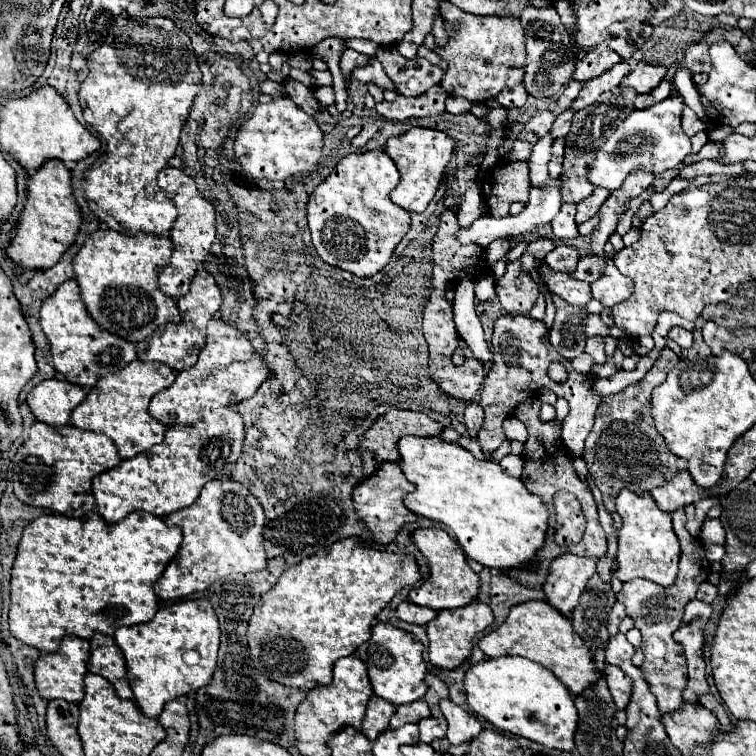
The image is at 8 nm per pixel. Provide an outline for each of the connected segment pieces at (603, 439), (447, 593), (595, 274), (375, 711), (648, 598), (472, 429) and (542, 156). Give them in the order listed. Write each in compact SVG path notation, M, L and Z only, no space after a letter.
M663 348L661 358L645 374L643 380L627 386L617 394L603 396L601 406L597 408L597 414L595 414L595 426L589 438L585 440L583 460L587 464L591 478L595 481L595 486L603 494L603 502L609 514L613 516L615 528L621 526L621 516L615 510L615 496L619 494L621 488L629 488L641 494L655 486L661 486L661 482L667 482L679 470L687 470L687 462L669 452L663 438L657 436L657 430L653 430L653 418L649 418L649 398L653 388L665 380L665 374L677 362L679 362L679 356L673 350Z
M419 528L413 532L413 540L417 548L423 552L423 556L429 560L431 576L419 588L411 588L409 592L411 602L433 610L445 610L445 608L467 606L479 596L479 584L481 584L479 576L467 564L467 556L461 550L461 546L443 528L425 528L425 530Z
M581 256L579 264L577 264L577 270L571 276L591 284L591 282L595 282L603 276L605 262L607 262L605 256Z
M371 696L369 704L367 704L367 714L361 726L361 732L373 742L381 732L385 732L389 728L389 718L395 714L397 706L379 698L379 696Z
M685 510L671 512L673 518L673 530L681 544L681 560L679 560L679 576L675 584L663 588L651 580L631 580L625 582L621 592L617 594L617 600L625 604L627 616L633 620L635 628L641 632L643 642L641 650L645 654L645 662L641 666L643 678L649 684L649 690L655 694L659 710L665 714L669 710L679 710L683 706L683 690L687 684L687 664L683 648L673 640L673 632L679 628L685 604L695 598L697 588L701 582L709 578L709 560L705 558L705 548L699 542L697 536L691 536L685 530Z
M475 402L467 404L463 416L465 416L465 426L469 430L469 436L475 438L477 432L479 432L479 428L481 428L481 424L483 424L483 410L481 410L481 406L475 404Z
M551 134L543 136L531 152L529 158L529 168L531 168L531 184L533 186L545 186L549 174L547 174L547 164L549 164L549 156L551 156L551 144L555 142L555 138Z

